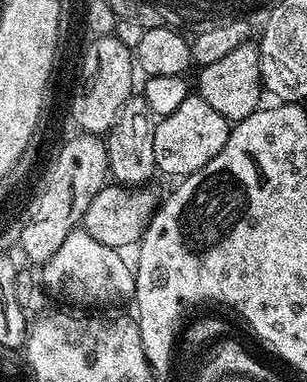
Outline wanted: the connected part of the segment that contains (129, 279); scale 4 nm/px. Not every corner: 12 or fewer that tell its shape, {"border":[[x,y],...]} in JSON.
{"border":[[75,230],[40,268],[62,304],[135,296],[116,247]]}

